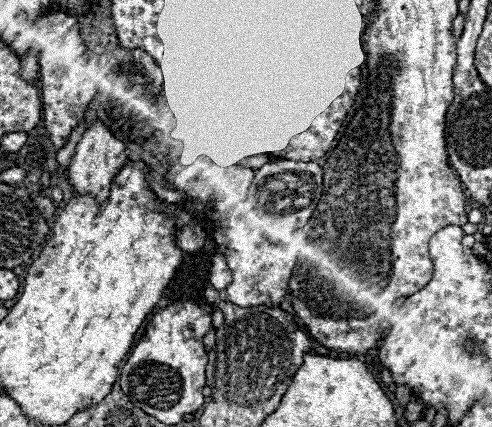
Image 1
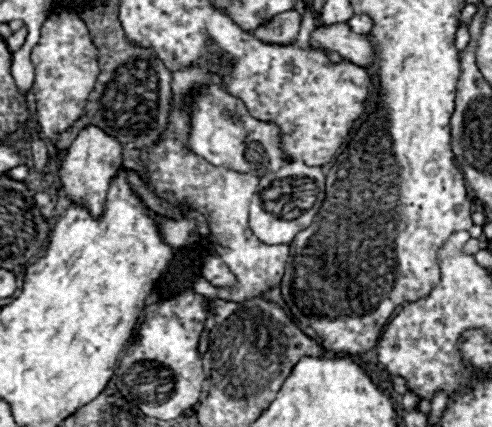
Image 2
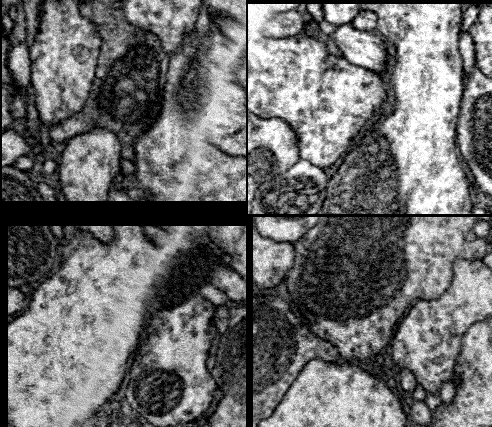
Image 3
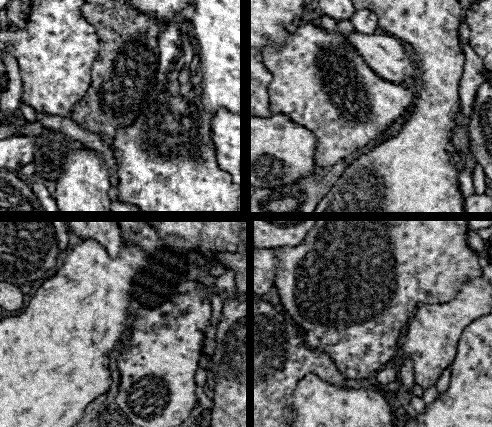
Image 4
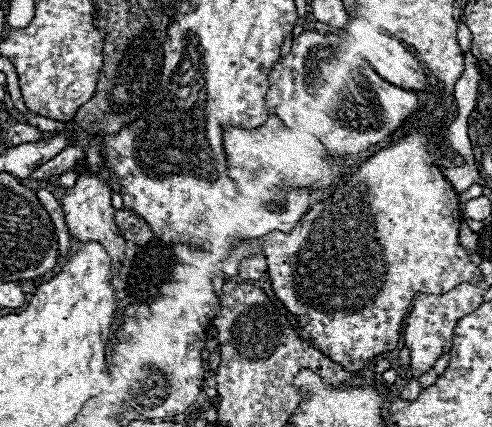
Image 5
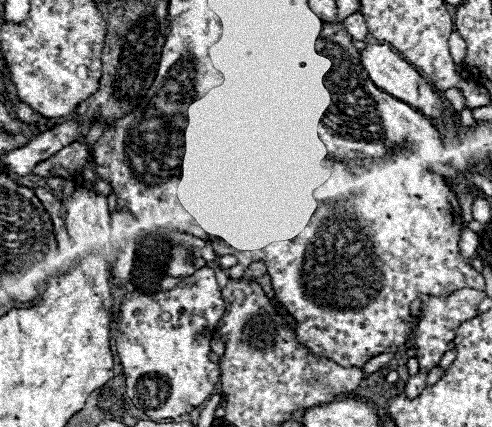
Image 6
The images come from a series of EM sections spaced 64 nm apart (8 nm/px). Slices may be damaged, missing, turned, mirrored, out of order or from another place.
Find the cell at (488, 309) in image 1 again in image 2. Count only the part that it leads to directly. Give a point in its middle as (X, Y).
(422, 345)

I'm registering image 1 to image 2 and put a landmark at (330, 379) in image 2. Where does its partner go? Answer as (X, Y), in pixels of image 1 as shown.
(335, 383)

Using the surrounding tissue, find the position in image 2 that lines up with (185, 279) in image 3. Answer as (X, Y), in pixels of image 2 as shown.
(176, 272)

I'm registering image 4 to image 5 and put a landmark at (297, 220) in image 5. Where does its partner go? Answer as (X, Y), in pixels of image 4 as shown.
(302, 231)

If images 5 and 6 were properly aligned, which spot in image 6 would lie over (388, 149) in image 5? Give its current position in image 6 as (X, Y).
(381, 157)

